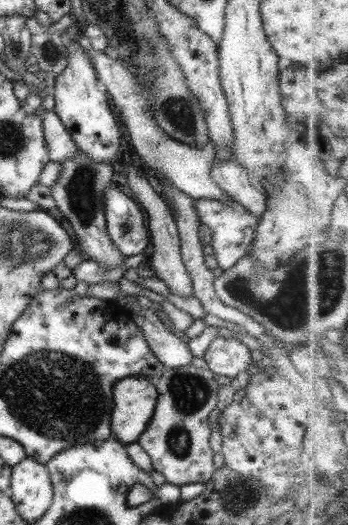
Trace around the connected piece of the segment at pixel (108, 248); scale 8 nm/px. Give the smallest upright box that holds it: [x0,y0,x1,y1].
[50,147,125,275]

